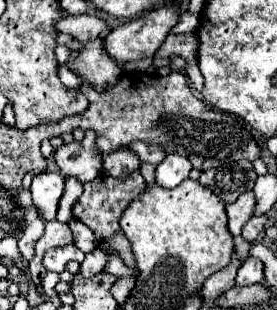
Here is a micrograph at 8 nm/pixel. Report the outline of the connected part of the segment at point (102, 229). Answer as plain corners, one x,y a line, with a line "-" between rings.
101,173
93,181
83,183
83,193
79,195
79,199
73,205
73,217
79,219
81,223
85,223
89,229
93,229
99,241
105,241
105,237
109,237
111,233
121,231
119,219
121,219
125,207
129,205
129,201
133,201
133,197
137,197
141,193
141,189
145,189
145,179
141,177
141,173
131,173
125,179
109,177
109,175

